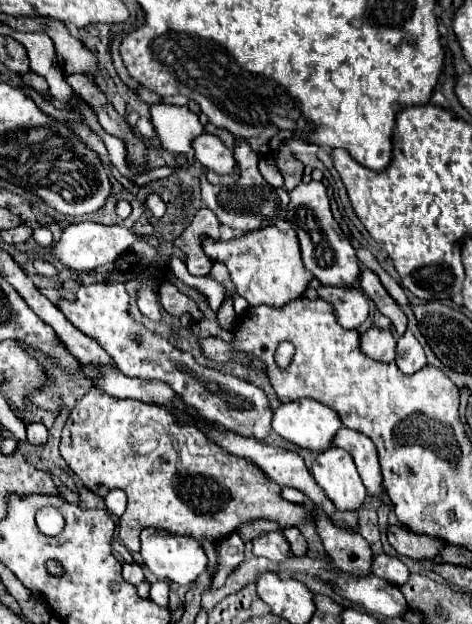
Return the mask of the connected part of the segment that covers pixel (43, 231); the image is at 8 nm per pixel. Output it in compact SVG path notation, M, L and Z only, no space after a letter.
M40 226L40 228L34 230L34 240L36 240L40 246L48 248L48 246L52 244L52 232L50 232L46 226Z

